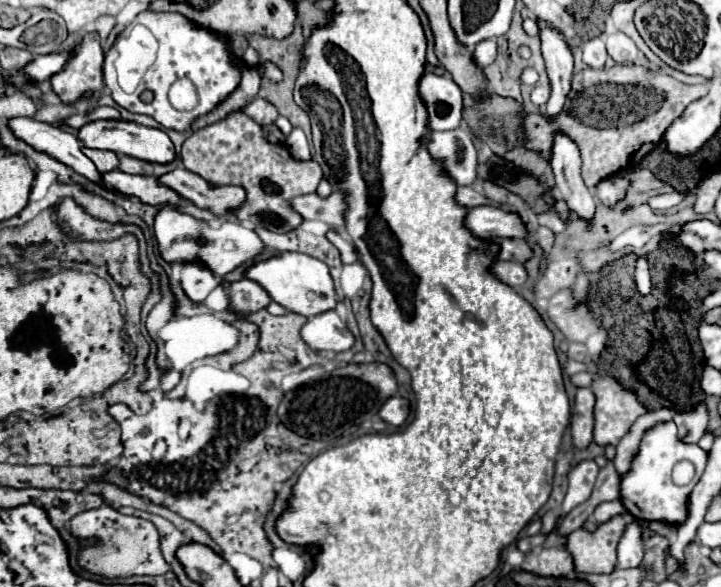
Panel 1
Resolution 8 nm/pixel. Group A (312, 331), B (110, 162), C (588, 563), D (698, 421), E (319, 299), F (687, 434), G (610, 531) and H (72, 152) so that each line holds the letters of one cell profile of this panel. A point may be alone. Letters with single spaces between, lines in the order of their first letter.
A
B
C G
D F
E
H

